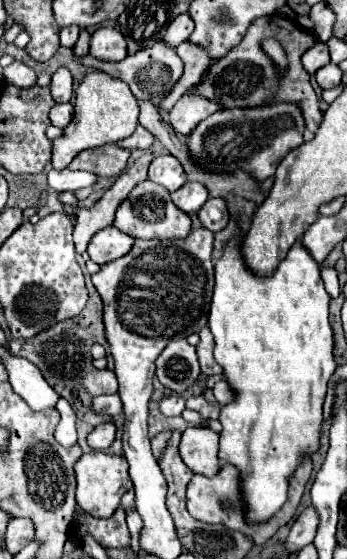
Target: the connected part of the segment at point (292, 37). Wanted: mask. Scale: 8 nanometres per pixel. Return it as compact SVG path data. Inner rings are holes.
M283 16L259 18L249 26L243 42L239 46L235 46L225 58L217 60L205 72L199 92L203 96L217 100L223 108L247 108L247 106L263 106L263 104L277 104L277 102L293 102L301 108L307 128L311 132L317 132L317 128L323 120L323 112L319 108L319 98L311 88L309 74L305 72L305 68L301 64L301 54L305 54L313 44L315 44L315 36L289 18L283 18ZM267 36L275 36L287 50L289 70L285 72L285 76L279 76L279 72L277 72L277 68L273 68L269 56L261 50L259 42Z

